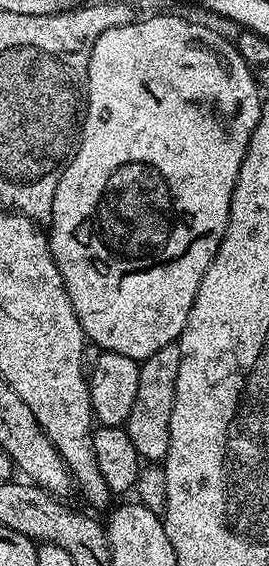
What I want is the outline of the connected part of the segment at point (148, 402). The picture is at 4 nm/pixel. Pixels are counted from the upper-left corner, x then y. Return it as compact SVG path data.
M178 344L161 347L149 359L141 362L137 379L137 399L133 411L129 411L126 431L133 439L140 458L144 462L162 463L169 451L169 415L173 415L173 399L177 395L177 371L181 371L181 351Z

